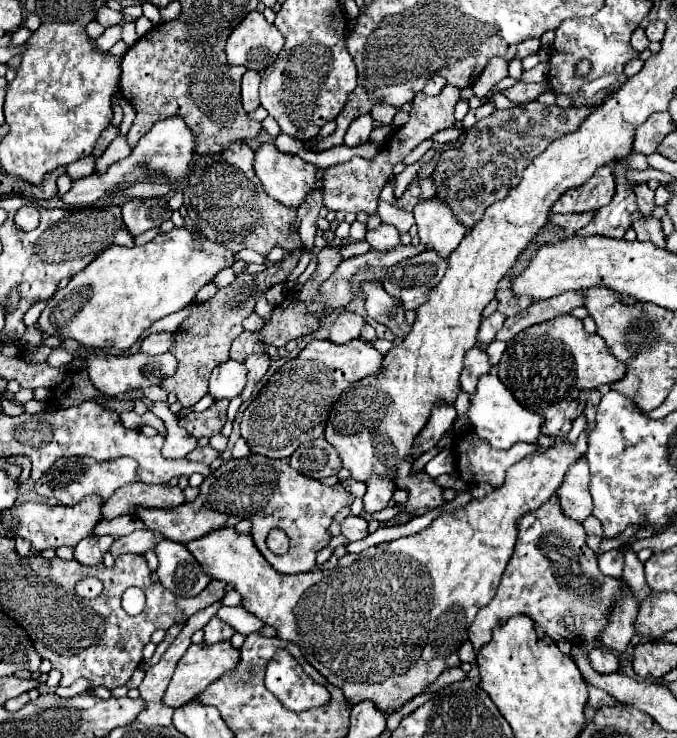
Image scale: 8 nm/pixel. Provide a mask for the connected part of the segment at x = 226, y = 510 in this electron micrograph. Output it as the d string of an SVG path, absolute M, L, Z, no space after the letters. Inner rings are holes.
M254 454L242 460L228 460L222 466L218 466L214 470L214 474L210 474L204 484L200 486L200 494L194 502L186 502L174 508L136 508L134 514L146 524L148 530L154 530L158 534L162 534L168 540L174 542L190 542L196 538L202 538L204 534L216 530L216 528L224 528L224 526L234 526L238 520L248 518L252 522L252 538L256 548L260 550L260 554L268 560L268 564L280 572L280 574L296 574L296 572L310 572L316 566L316 552L320 548L324 548L330 542L330 534L328 534L328 526L332 522L332 516L344 508L350 506L354 500L354 496L350 492L346 492L340 484L338 486L324 486L318 480L312 480L308 476L300 476L296 470L290 468L290 464L286 460L270 460L266 456ZM270 528L282 528L286 532L286 536L290 538L290 548L286 554L276 556L268 550L266 546L266 536L270 532Z

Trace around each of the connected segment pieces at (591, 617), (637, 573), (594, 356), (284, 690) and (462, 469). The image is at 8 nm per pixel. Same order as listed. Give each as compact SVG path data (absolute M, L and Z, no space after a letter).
M552 496L544 506L540 506L532 514L524 514L518 520L518 540L514 554L502 574L500 586L496 590L496 596L490 600L488 606L480 608L476 614L476 620L468 628L468 638L474 644L474 650L478 652L486 642L492 638L492 628L502 626L508 622L508 618L516 614L526 614L534 620L536 632L540 636L550 636L554 642L560 638L572 638L572 640L594 640L608 622L608 610L612 608L614 596L620 592L622 580L604 576L598 570L596 554L586 546L586 532L580 522L574 522L566 518L560 510L560 504L556 496Z
M624 546L622 552L624 552L624 572L622 572L622 580L636 594L638 602L642 602L650 594L650 588L646 586L646 578L644 578L644 564L638 560L638 556L634 554L634 550L630 550L628 546Z
M570 314L558 316L550 322L542 322L536 326L530 326L528 330L516 334L504 354L498 362L498 378L504 382L504 386L514 394L514 398L528 410L544 416L544 432L552 438L562 438L570 432L572 422L584 412L584 404L580 402L580 392L584 390L596 390L600 384L612 384L620 378L624 378L626 366L616 360L610 352L604 340L598 334L588 334L582 326L582 322Z
M276 650L266 664L266 688L294 712L320 708L330 702L330 692L304 672L288 650Z
M462 432L454 444L456 456L456 472L466 484L488 482L498 488L504 482L506 470L522 460L524 456L536 452L536 444L518 442L510 450L492 450L488 442L476 438L476 432Z

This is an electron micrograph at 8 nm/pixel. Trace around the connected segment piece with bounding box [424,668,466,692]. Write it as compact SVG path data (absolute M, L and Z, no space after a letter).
M448 668L448 670L444 670L444 672L436 678L436 682L430 684L424 692L438 692L440 688L444 688L444 686L456 682L456 680L464 680L464 678L466 678L466 672L464 672L464 670L460 670L460 668Z

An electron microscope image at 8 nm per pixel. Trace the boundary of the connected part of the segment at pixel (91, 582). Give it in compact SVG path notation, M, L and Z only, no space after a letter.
M84 578L84 580L76 582L76 586L74 586L76 594L80 594L82 598L96 598L96 596L100 596L102 588L104 586L102 586L102 582L98 578Z

